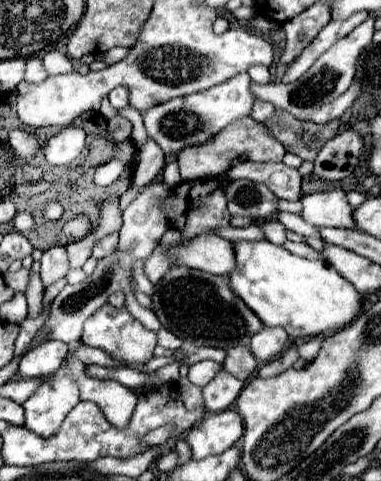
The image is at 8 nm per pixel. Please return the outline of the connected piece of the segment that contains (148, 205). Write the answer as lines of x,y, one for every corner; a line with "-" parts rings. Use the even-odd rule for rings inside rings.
158,184
158,186
150,186
146,188
142,194
136,196
136,200
130,202
130,206
124,210
124,224
120,230
120,242
118,248
108,254
106,258
98,260
96,270
90,278
86,278
80,284
74,286
64,286
62,292
56,296
54,304
52,304
52,312
50,312
50,320
44,324
44,328
48,328
50,338
52,340
62,340
62,342
78,342
82,336
82,324
84,320
94,314
112,292
122,290
128,292
130,290
130,276
134,272
134,264
138,260
144,260
152,254
152,250
158,246
158,240
164,236
164,232
168,230
168,220
160,208
160,200
166,198
172,190
166,184

